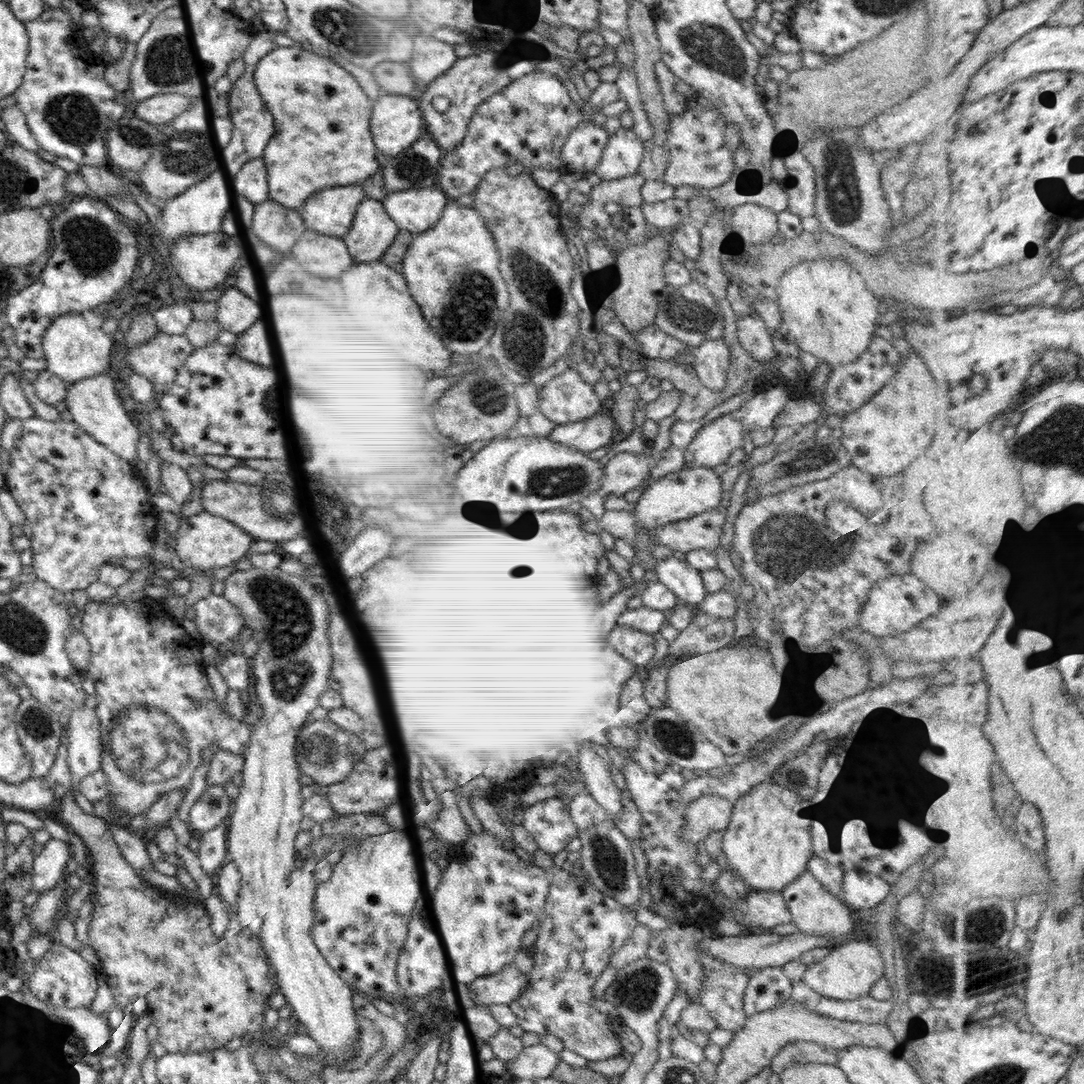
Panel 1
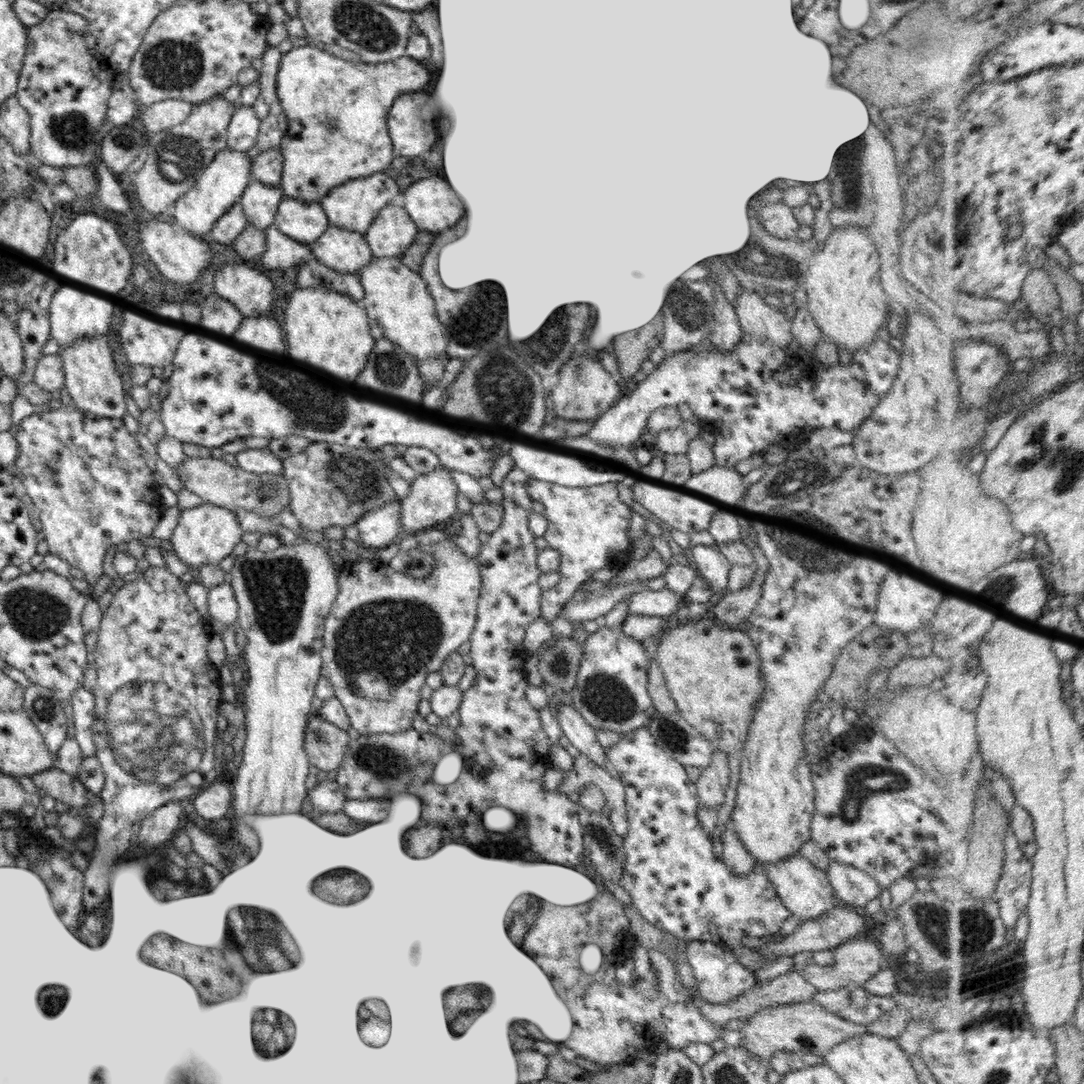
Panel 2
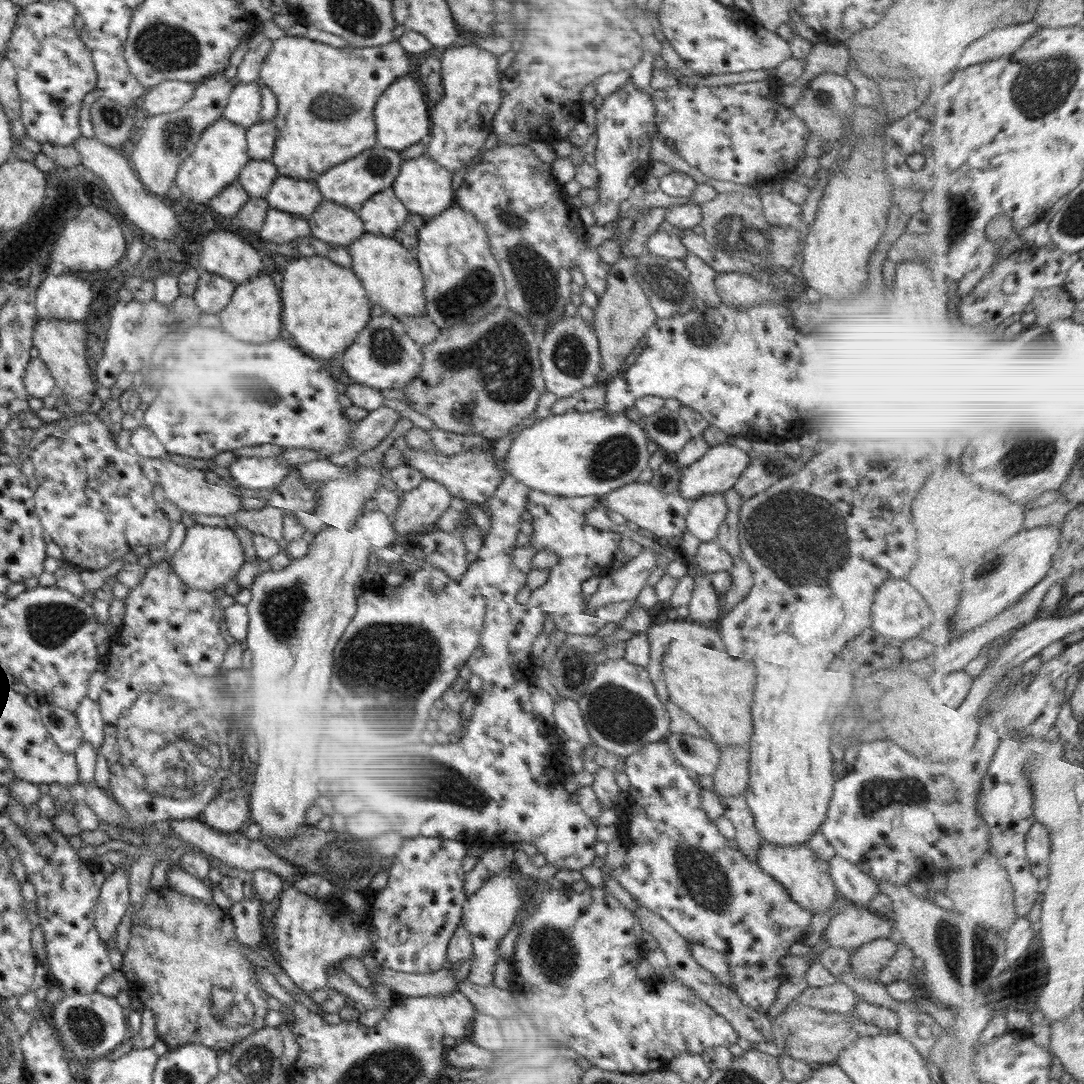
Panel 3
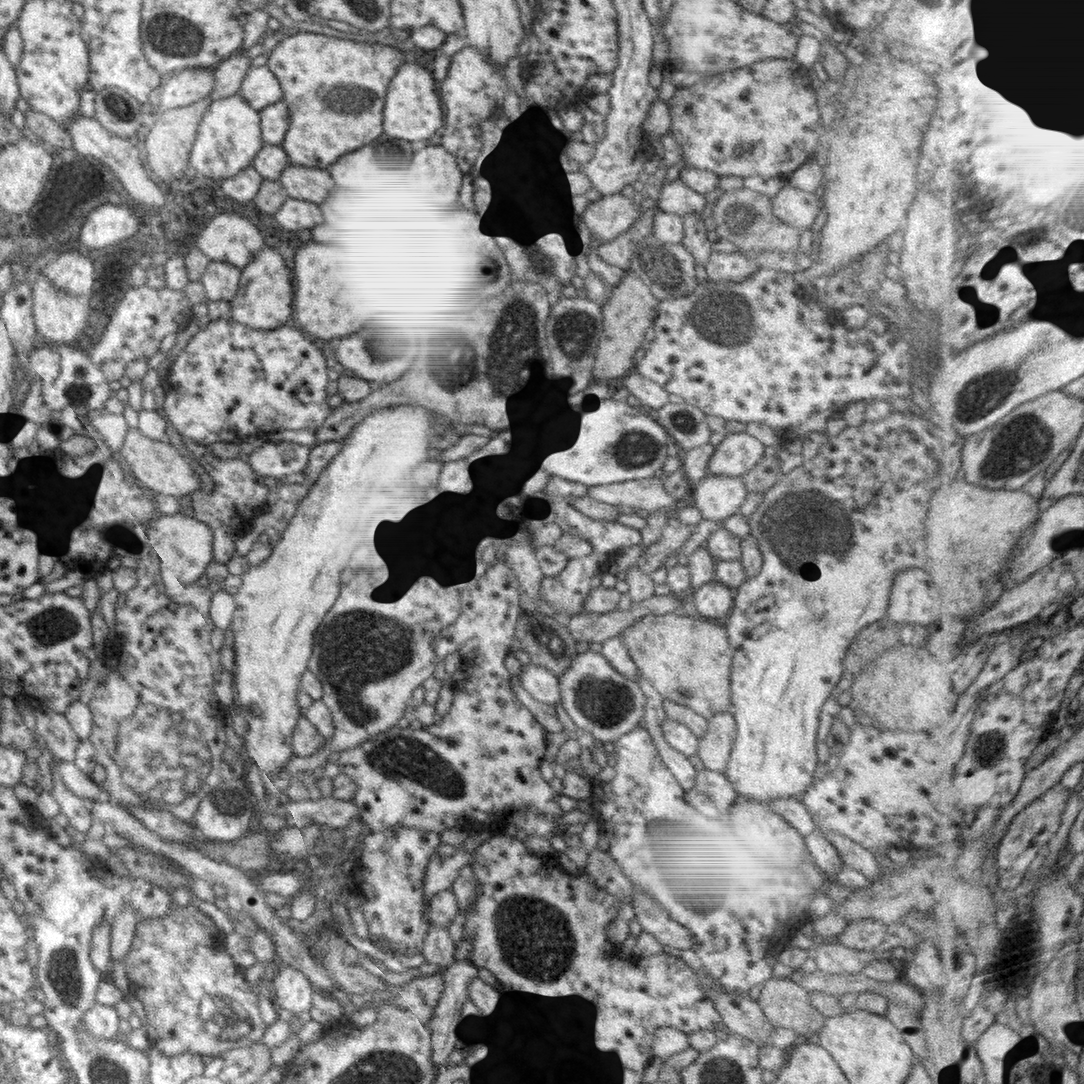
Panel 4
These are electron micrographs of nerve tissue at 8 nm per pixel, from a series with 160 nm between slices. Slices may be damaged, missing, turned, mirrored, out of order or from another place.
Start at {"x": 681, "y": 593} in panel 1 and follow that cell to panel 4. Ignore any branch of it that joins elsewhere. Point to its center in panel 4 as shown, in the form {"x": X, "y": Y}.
{"x": 713, "y": 601}

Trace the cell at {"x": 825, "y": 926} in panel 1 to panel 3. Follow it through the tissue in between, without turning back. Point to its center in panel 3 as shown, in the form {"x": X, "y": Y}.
{"x": 807, "y": 879}

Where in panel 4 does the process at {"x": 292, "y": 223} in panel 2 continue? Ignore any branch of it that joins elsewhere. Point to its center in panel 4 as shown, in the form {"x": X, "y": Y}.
{"x": 316, "y": 186}

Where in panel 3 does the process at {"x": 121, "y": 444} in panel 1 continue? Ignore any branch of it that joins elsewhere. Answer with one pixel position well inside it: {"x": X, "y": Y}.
{"x": 62, "y": 345}

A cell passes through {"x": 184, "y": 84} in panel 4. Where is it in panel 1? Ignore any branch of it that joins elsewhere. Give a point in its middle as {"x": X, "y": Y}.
{"x": 162, "y": 109}

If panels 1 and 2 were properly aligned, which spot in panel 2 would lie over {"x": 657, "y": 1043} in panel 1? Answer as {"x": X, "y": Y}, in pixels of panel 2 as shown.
{"x": 656, "y": 1044}

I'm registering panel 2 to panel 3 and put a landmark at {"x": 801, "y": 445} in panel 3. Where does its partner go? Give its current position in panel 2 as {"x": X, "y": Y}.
{"x": 808, "y": 465}

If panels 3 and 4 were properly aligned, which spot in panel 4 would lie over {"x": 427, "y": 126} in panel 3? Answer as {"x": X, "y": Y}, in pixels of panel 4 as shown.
{"x": 434, "y": 119}

